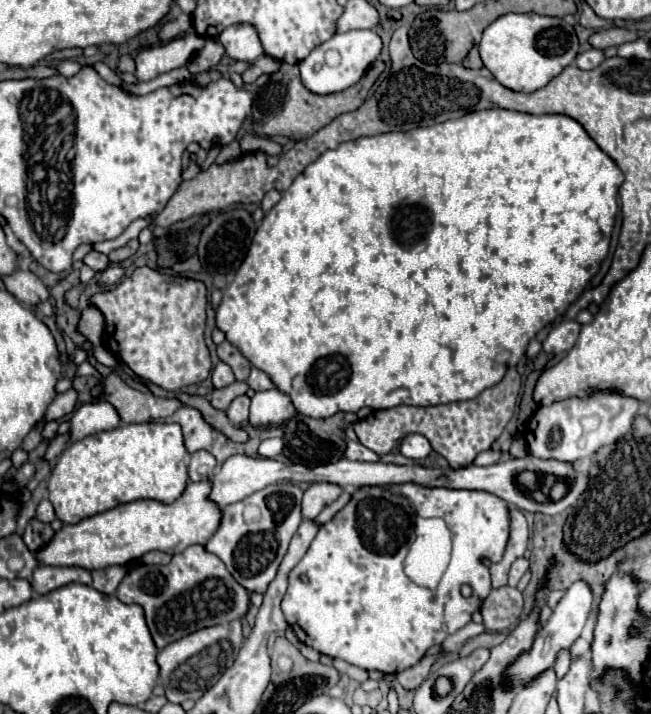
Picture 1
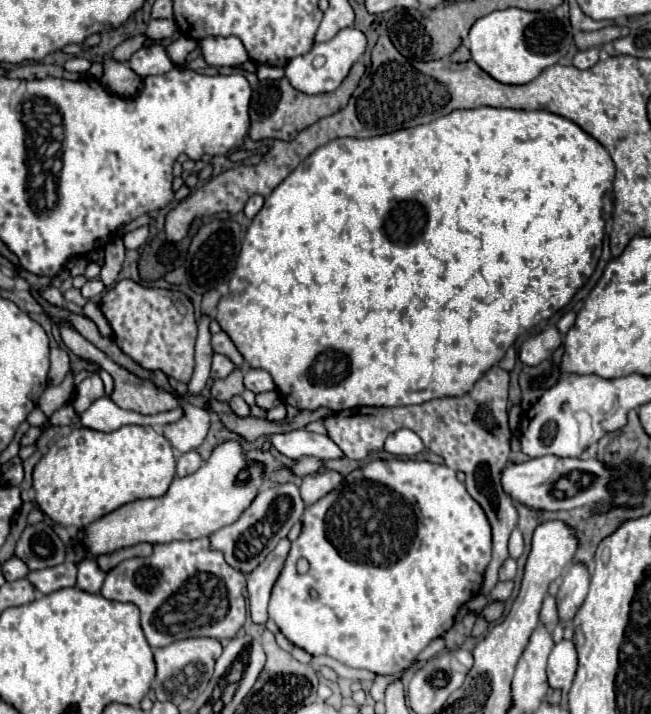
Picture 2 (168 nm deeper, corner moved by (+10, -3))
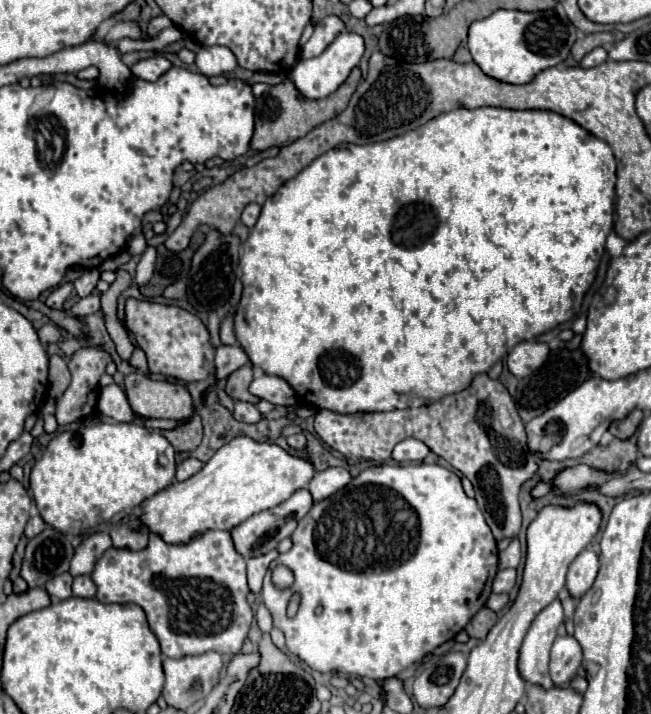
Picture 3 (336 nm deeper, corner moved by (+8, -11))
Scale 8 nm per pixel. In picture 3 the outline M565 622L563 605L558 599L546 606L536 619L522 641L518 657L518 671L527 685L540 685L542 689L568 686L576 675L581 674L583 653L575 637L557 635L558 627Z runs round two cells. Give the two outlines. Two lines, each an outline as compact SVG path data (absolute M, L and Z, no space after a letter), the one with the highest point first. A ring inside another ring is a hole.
M554 599L532 621L518 657L519 675L527 685L540 685L542 689L556 687L549 676L549 658L558 627L563 622L563 605L558 599Z
M557 635L549 658L549 676L556 686L568 686L581 674L583 653L575 637Z

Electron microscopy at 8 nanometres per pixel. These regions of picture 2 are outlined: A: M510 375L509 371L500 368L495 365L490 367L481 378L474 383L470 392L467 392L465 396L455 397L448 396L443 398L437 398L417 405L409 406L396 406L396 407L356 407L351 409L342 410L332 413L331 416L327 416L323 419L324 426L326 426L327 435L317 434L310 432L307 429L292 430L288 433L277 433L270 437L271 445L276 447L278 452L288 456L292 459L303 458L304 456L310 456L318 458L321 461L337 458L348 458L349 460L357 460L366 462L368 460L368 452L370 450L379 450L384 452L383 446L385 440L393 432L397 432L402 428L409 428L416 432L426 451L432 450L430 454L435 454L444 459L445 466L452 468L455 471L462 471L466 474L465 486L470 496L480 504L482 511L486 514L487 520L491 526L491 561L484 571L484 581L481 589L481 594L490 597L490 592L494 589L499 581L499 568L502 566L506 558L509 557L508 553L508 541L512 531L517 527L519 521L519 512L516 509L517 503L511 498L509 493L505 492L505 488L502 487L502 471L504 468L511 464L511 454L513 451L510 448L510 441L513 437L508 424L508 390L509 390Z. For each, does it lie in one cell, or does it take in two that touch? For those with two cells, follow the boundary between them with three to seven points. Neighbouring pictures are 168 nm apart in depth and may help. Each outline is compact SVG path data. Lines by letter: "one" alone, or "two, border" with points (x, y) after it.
A: two, border (327, 434), (336, 445), (344, 456)

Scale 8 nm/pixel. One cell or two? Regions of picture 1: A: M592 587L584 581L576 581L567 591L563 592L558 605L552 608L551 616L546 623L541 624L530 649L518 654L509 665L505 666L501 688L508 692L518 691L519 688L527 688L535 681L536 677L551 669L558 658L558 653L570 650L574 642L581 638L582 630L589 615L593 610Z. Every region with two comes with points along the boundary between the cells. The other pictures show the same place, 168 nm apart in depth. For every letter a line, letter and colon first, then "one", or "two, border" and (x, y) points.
A: one

